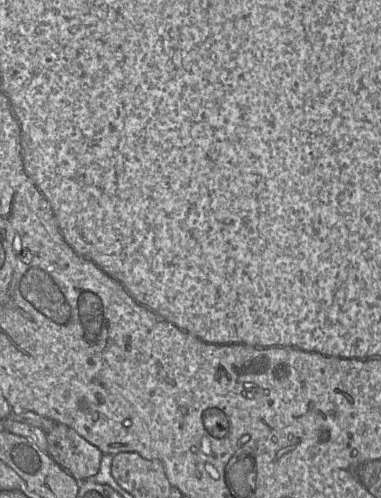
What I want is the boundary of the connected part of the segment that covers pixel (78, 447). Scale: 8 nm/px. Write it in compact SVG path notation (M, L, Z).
M56 423L46 434L47 453L78 482L93 479L103 453L71 427Z

